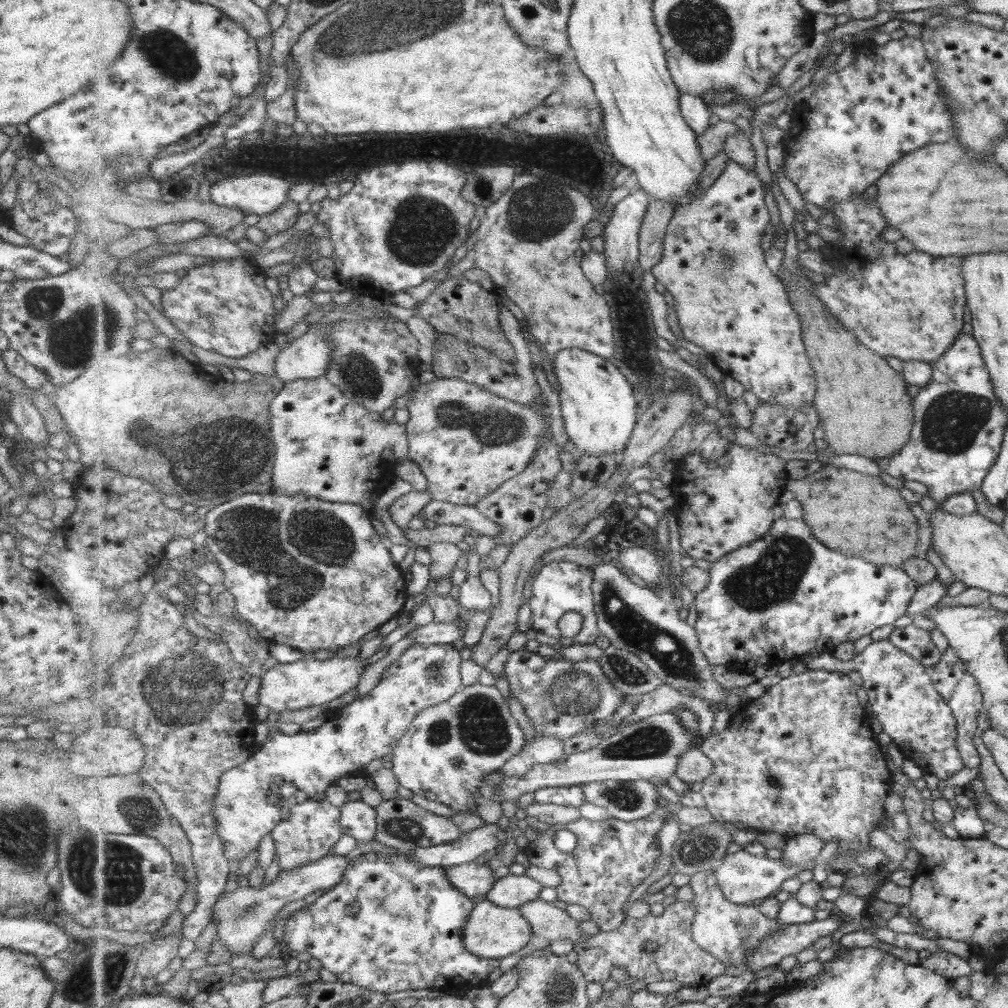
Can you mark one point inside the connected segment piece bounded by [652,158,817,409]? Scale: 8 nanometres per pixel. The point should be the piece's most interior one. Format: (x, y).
(728, 302)

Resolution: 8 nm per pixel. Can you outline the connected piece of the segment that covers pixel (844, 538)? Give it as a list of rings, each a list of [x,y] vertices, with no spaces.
[[[827,464],[802,480],[790,480],[786,487],[804,508],[803,520],[821,543],[842,554],[859,557],[879,566],[900,565],[915,554],[917,524],[907,504],[878,476],[837,469]]]

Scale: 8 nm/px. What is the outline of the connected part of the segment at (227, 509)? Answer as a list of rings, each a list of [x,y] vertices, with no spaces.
[[[250,493],[225,502],[213,509],[209,509],[206,516],[205,546],[215,556],[217,563],[224,570],[224,586],[226,590],[236,598],[236,610],[239,617],[254,626],[260,638],[266,639],[269,644],[286,644],[301,651],[313,652],[314,650],[331,650],[347,646],[347,644],[359,642],[365,634],[379,630],[389,620],[396,617],[402,610],[408,608],[411,595],[408,593],[406,577],[399,569],[399,564],[393,562],[393,556],[388,550],[388,544],[384,541],[375,526],[371,524],[372,516],[367,514],[357,504],[343,504],[341,502],[325,502],[319,498],[311,498],[309,495],[285,495],[276,493]]]

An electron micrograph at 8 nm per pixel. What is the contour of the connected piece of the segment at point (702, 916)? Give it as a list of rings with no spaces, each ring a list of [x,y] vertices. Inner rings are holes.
[[[704,870],[691,876],[689,882],[694,894],[692,903],[696,906],[696,917],[692,926],[692,933],[701,946],[701,949],[709,951],[717,959],[729,967],[730,974],[724,974],[715,978],[707,987],[711,997],[743,996],[751,982],[755,982],[755,972],[747,971],[745,956],[753,949],[760,946],[760,942],[766,936],[772,936],[774,932],[782,930],[784,923],[778,919],[765,916],[756,904],[735,904],[731,902],[721,890],[720,883],[714,870]]]

